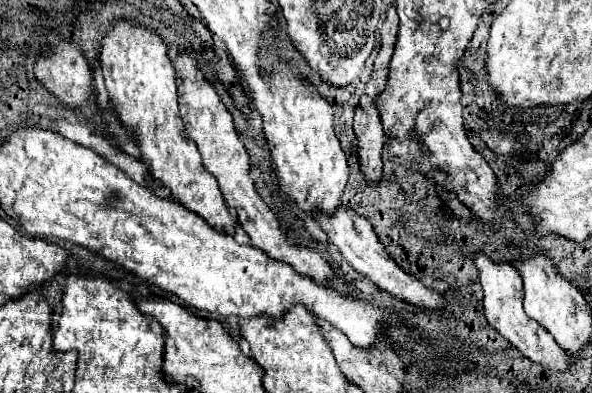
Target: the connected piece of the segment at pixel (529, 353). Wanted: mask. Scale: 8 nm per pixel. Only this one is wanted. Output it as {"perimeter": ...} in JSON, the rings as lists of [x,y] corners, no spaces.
{"perimeter":[[[483,253],[477,255],[475,267],[479,271],[479,281],[485,291],[483,305],[485,305],[485,317],[489,321],[489,325],[493,329],[497,329],[527,359],[531,359],[551,371],[559,371],[559,373],[567,371],[573,365],[571,357],[557,345],[557,341],[551,337],[551,333],[547,329],[543,329],[543,325],[539,325],[537,321],[531,321],[523,311],[523,281],[521,281],[519,271],[509,263],[495,263]]]}

